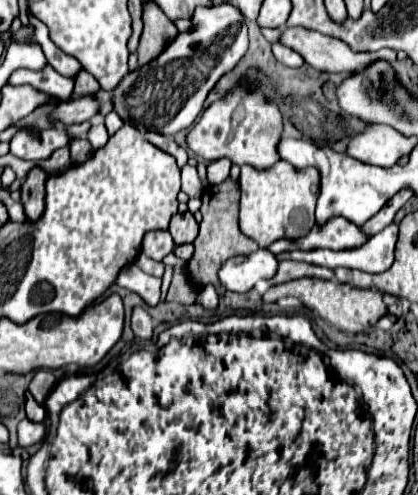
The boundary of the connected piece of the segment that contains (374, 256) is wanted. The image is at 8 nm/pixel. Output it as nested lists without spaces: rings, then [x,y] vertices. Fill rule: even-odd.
[[[389,224],[385,232],[371,236],[365,244],[347,250],[291,250],[276,255],[281,260],[295,260],[325,266],[325,268],[357,268],[361,272],[383,272],[393,262],[393,248],[397,242],[397,224]],[[291,252],[291,255],[290,255]]]

